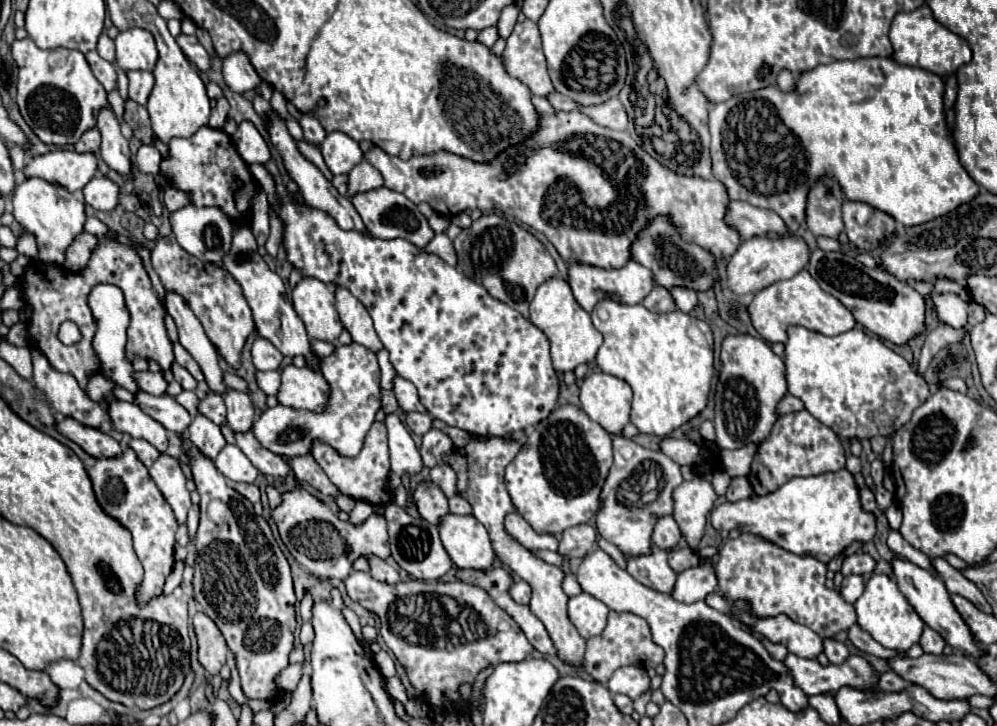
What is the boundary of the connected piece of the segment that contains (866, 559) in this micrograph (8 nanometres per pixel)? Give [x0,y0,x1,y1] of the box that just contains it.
[841,551,875,575]

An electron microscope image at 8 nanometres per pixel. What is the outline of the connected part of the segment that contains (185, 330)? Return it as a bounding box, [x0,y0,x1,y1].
[165,291,225,393]

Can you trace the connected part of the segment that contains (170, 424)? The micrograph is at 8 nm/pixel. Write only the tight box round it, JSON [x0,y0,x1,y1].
[135,391,193,433]

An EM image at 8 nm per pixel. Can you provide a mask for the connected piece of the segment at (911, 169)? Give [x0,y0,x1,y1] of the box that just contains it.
[709,57,979,233]

